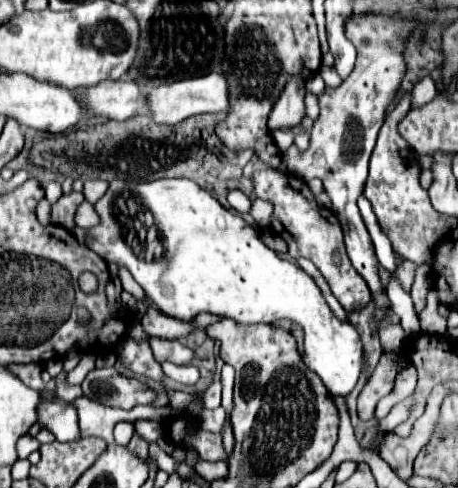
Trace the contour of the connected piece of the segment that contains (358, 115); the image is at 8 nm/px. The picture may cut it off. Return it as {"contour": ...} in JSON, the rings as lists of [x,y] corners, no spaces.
{"contour":[[[360,19],[360,23],[348,23],[348,39],[356,43],[358,61],[348,79],[342,81],[336,89],[326,89],[320,101],[320,117],[312,127],[310,147],[300,153],[294,145],[286,151],[288,155],[288,171],[292,175],[300,175],[304,181],[318,177],[324,183],[324,191],[332,199],[332,211],[340,219],[344,227],[344,241],[348,257],[354,269],[364,277],[372,291],[374,301],[374,323],[380,329],[382,321],[398,323],[398,317],[392,309],[390,299],[384,293],[384,285],[380,281],[378,257],[372,247],[372,239],[366,231],[366,225],[360,217],[356,199],[362,195],[366,177],[368,177],[368,161],[372,149],[376,145],[378,131],[384,123],[384,115],[394,101],[394,95],[404,77],[404,37],[416,27],[414,21],[396,19]]]}

